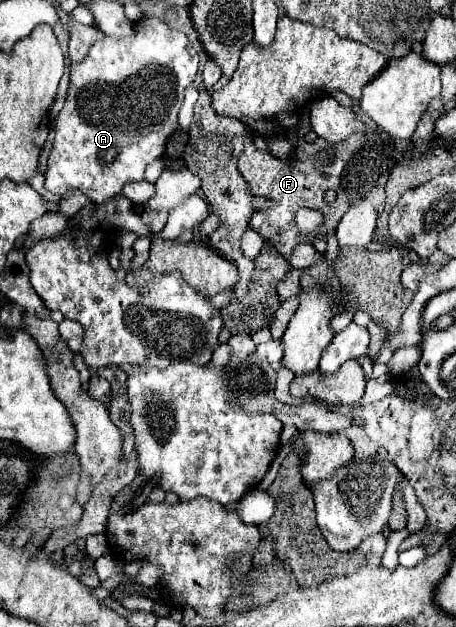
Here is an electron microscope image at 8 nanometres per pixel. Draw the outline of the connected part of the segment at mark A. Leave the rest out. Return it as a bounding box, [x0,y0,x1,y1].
[45,19,199,205]

